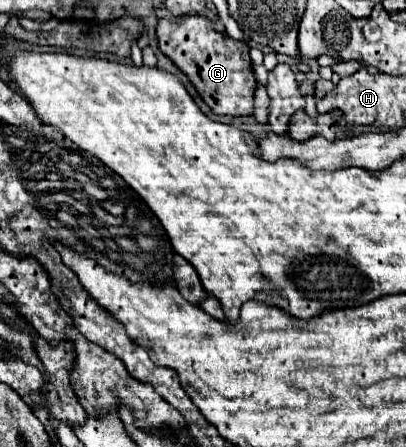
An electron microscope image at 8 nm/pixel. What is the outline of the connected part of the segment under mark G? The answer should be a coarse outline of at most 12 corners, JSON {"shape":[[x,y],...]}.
{"shape":[[160,20],[160,50],[214,114],[252,116],[248,46]]}

